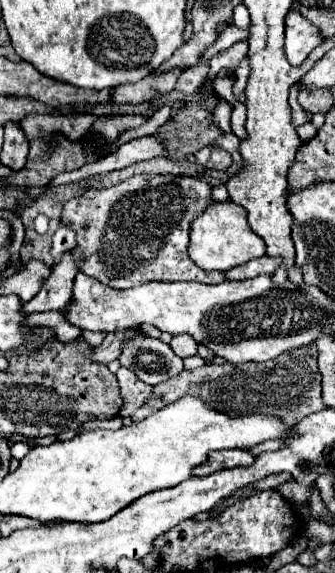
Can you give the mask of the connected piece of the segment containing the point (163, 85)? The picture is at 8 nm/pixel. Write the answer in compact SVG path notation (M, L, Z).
M172 69L172 71L164 71L164 73L152 73L150 77L144 77L142 81L138 83L132 83L132 85L118 85L112 93L112 101L110 105L140 105L140 103L146 103L158 95L168 95L180 73L184 69Z

